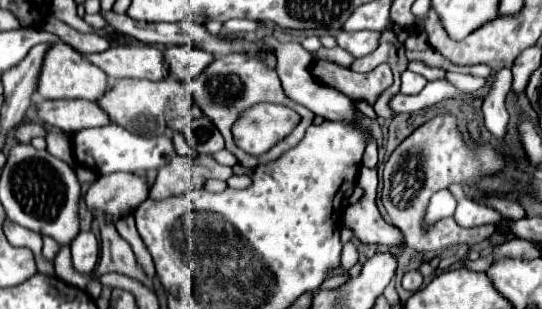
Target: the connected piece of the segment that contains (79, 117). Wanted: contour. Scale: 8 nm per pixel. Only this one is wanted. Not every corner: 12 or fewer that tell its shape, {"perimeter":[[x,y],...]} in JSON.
{"perimeter":[[40,101],[40,121],[62,131],[110,123],[94,101]]}

